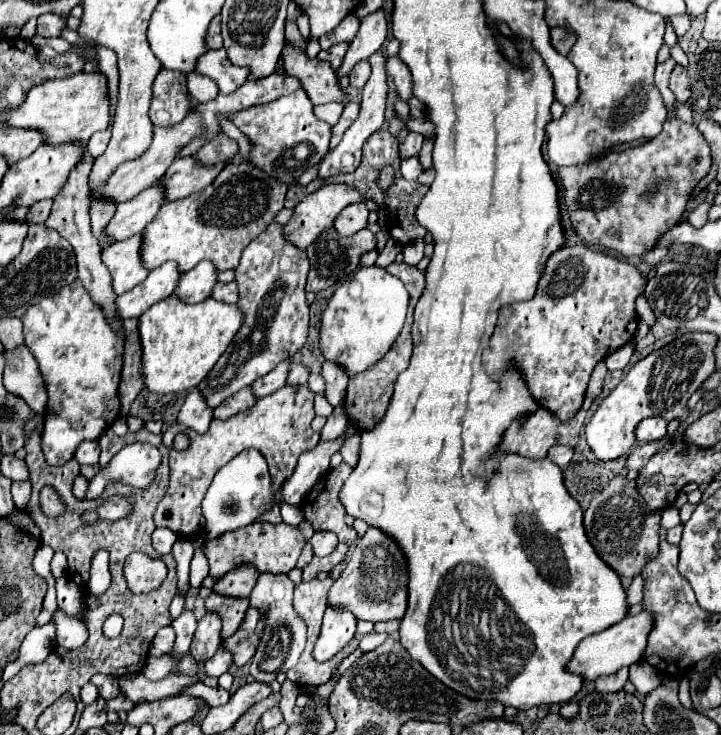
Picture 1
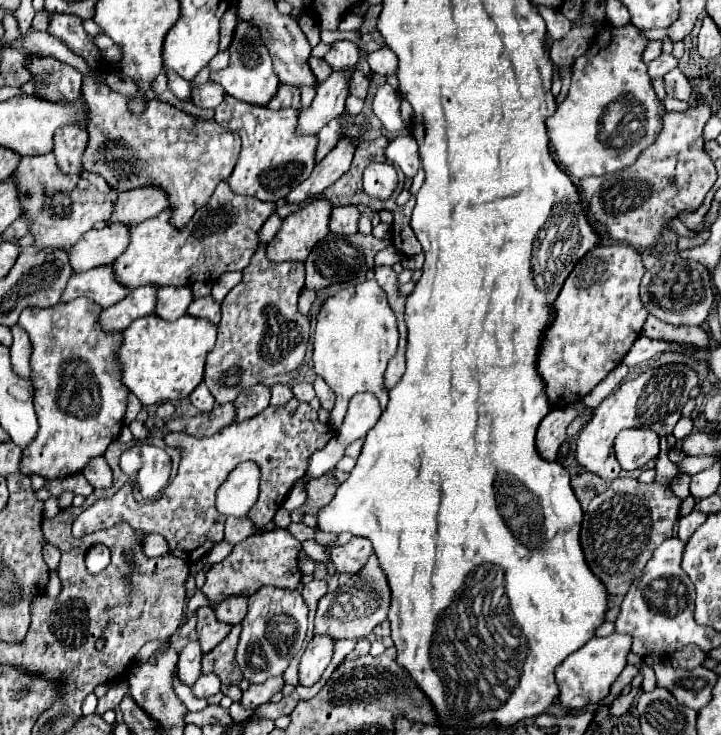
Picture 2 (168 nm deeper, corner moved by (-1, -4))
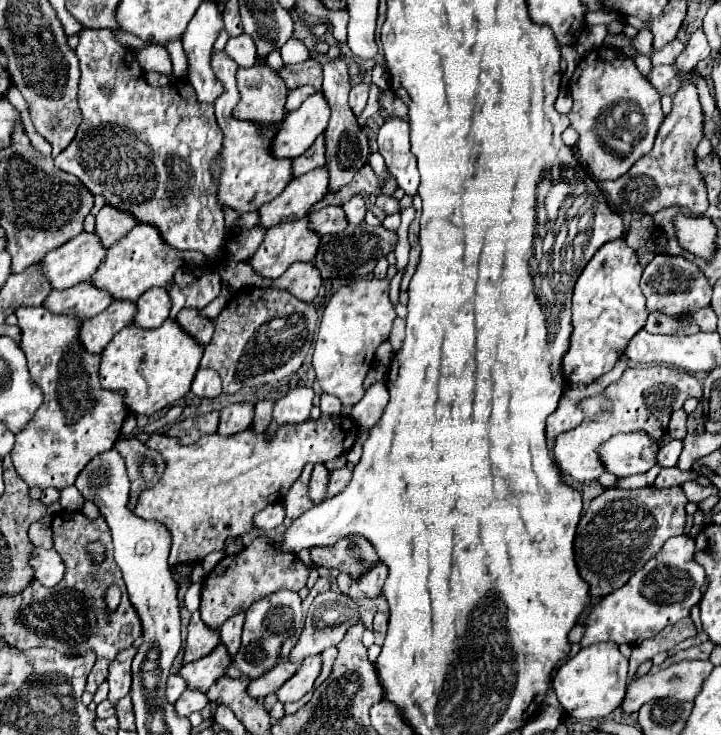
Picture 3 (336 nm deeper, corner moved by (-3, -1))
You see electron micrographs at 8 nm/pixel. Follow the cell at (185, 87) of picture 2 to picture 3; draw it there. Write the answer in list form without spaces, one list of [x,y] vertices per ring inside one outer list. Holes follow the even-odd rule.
[[[145,46],[137,50],[137,62],[145,72],[159,72],[163,76],[171,76],[173,74],[173,66],[171,66],[171,56],[165,48],[159,46]]]

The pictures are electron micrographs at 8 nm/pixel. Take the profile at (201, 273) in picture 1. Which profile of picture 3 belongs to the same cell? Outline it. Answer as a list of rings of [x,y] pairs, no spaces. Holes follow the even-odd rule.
[[[151,288],[137,300],[137,316],[133,320],[135,326],[155,328],[169,318],[171,312],[171,296],[165,288]]]

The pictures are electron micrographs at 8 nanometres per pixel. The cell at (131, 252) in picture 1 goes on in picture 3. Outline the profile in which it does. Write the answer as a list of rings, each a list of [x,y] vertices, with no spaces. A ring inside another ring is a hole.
[[[81,282],[67,290],[53,290],[43,306],[55,314],[73,314],[79,320],[87,320],[103,312],[111,302],[113,296],[107,290],[101,290],[91,282]]]

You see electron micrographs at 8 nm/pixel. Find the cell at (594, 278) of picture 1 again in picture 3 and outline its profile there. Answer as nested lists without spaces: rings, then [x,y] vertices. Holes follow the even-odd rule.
[[[617,238],[613,242],[603,244],[597,254],[589,260],[589,264],[583,268],[575,288],[573,288],[573,334],[569,340],[569,350],[565,352],[561,360],[563,368],[563,380],[565,384],[591,384],[593,380],[607,374],[615,362],[623,356],[629,340],[645,326],[649,310],[645,306],[645,296],[639,288],[641,280],[641,264],[633,248],[627,246],[625,238]]]

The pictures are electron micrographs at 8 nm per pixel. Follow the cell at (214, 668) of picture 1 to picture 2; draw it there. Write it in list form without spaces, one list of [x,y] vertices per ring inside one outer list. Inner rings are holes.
[[[209,673],[209,675],[201,675],[201,677],[197,679],[197,683],[191,687],[191,691],[193,691],[193,695],[195,695],[197,699],[209,699],[209,697],[213,697],[215,693],[219,693],[219,687],[221,687],[219,677],[213,675],[213,673]]]

